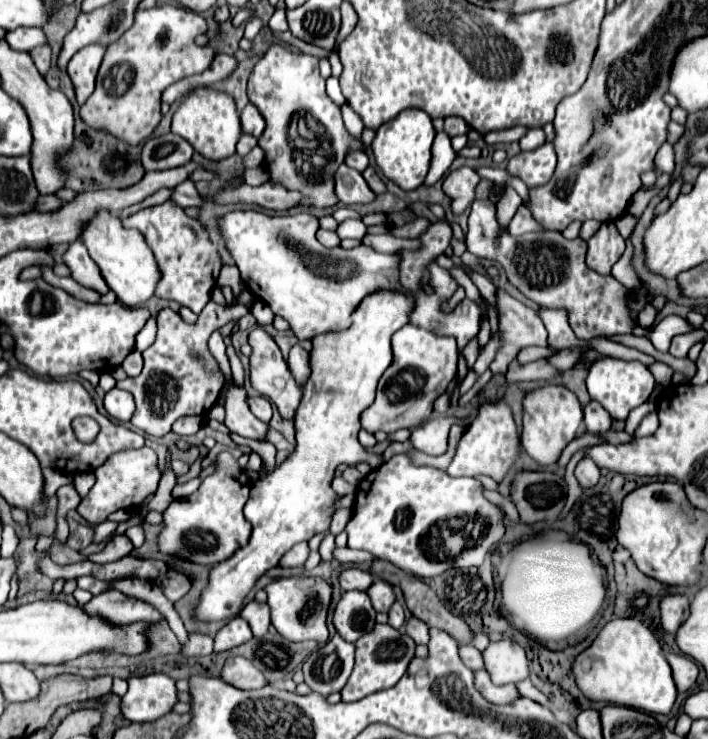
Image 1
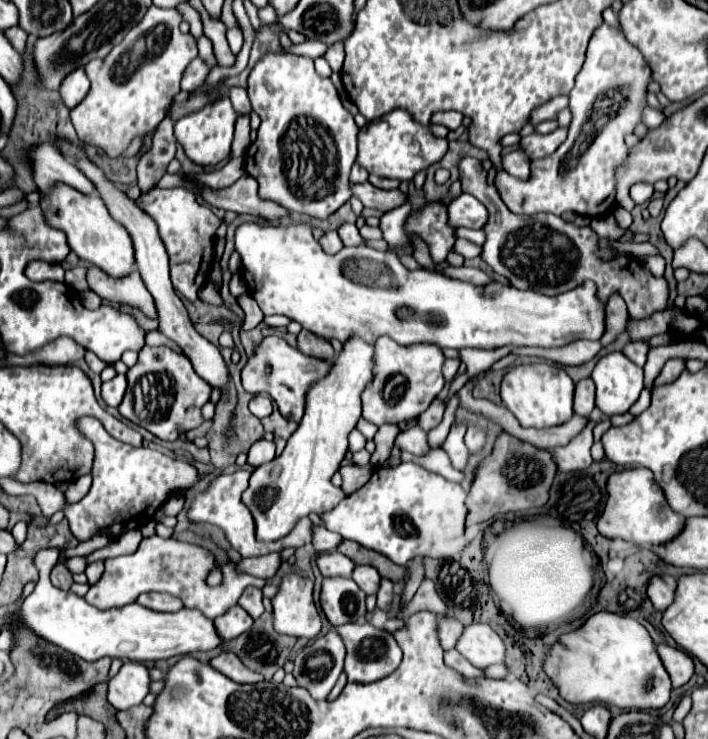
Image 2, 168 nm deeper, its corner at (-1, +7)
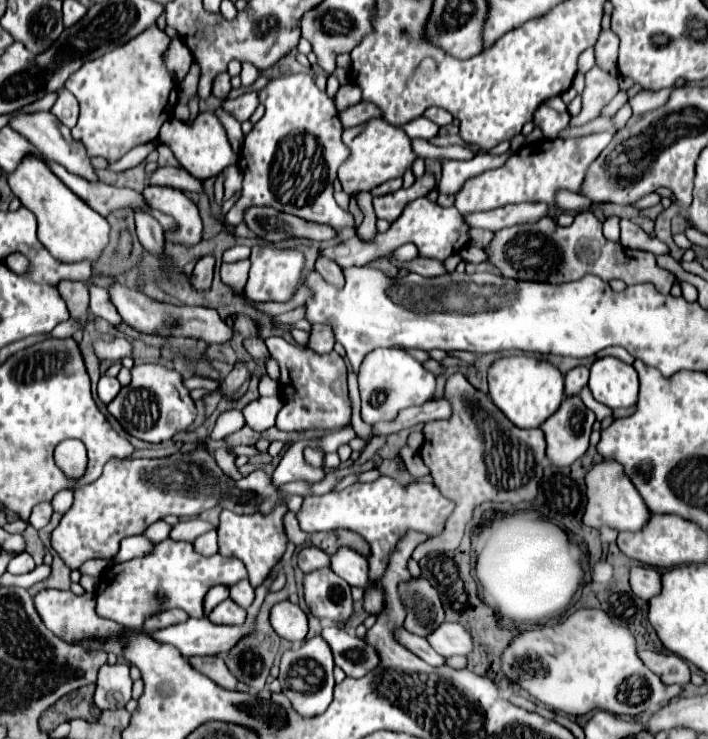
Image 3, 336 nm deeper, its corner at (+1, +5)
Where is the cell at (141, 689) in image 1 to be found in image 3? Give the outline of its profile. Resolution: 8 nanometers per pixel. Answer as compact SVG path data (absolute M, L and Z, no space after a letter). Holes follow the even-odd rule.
M126 663L116 665L102 665L98 669L94 703L98 709L118 709L130 701L132 693L132 679L128 673Z

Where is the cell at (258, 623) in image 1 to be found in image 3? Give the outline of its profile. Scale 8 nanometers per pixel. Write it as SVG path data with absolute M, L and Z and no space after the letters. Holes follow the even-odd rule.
M242 579L242 581L238 581L236 585L230 585L228 589L230 589L230 599L236 601L236 603L238 603L240 607L244 607L244 609L248 609L250 603L254 601L254 589L252 589L252 585L248 583L248 579Z

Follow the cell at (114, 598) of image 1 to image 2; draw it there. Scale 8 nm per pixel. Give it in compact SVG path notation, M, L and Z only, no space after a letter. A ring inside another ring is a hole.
M142 593L136 599L136 603L144 605L152 611L162 611L162 613L174 613L174 611L180 611L184 607L180 599L170 597L168 593Z

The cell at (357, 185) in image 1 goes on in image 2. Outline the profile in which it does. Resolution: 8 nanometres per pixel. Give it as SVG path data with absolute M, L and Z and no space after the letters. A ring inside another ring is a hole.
M370 183L350 185L350 189L352 189L352 197L360 199L364 203L364 207L374 207L374 209L382 209L382 211L390 211L406 201L406 195L400 193L398 189L384 191L384 189L376 189Z

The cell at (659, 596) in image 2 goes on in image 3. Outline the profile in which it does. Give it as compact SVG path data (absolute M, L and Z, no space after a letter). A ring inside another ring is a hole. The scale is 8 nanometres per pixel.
M636 565L630 569L630 587L636 597L648 601L660 591L660 573L654 567Z

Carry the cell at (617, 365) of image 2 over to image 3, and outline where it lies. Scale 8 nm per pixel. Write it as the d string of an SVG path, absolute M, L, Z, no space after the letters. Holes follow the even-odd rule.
M616 357L596 359L588 385L594 399L610 409L632 407L638 401L638 375L632 365Z

